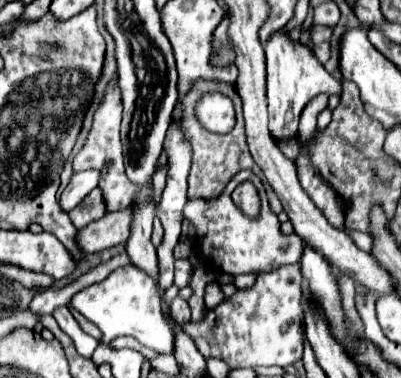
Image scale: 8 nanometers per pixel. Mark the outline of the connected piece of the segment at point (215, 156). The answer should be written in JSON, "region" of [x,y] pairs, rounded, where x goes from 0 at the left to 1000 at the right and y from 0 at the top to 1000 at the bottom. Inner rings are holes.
{"region":[[[494,212],[479,238],[444,270],[449,286],[454,286],[454,307],[449,317],[439,317],[444,339],[459,349],[459,360],[469,365],[474,386],[479,386],[479,439],[474,439],[474,466],[469,466],[469,524],[534,524],[544,519],[559,492],[569,487],[569,476],[589,460],[589,450],[608,450],[608,444],[623,444],[628,455],[638,455],[658,492],[663,492],[663,508],[668,508],[668,529],[673,529],[673,550],[693,566],[703,556],[698,545],[698,529],[688,524],[688,508],[678,503],[678,492],[668,487],[668,476],[658,471],[658,455],[638,439],[638,429],[628,423],[628,407],[618,397],[618,376],[613,376],[613,349],[608,349],[608,312],[603,312],[603,259],[599,249],[589,243],[589,228],[584,222],[564,222],[564,217],[549,217],[549,212]],[[534,222],[534,238],[539,243],[554,243],[554,249],[569,249],[584,270],[584,286],[589,286],[589,333],[579,349],[569,354],[524,354],[514,349],[484,312],[484,259],[499,254],[499,243],[509,233],[524,233]]]}

